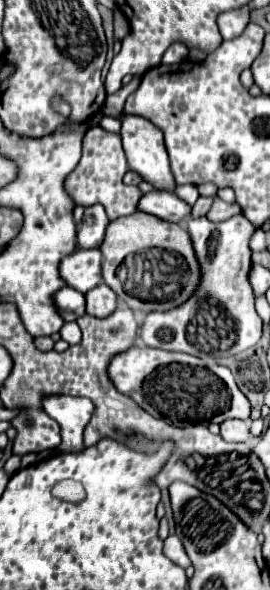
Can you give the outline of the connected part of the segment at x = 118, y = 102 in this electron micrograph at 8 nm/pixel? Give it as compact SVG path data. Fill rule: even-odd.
M134 77L132 79L132 83L128 83L128 85L124 85L120 91L116 91L114 95L108 95L106 97L106 103L104 103L104 107L102 107L102 111L106 113L106 115L110 115L110 117L120 117L122 115L122 109L124 109L124 103L126 103L126 97L138 87L138 83L140 83L140 77Z

